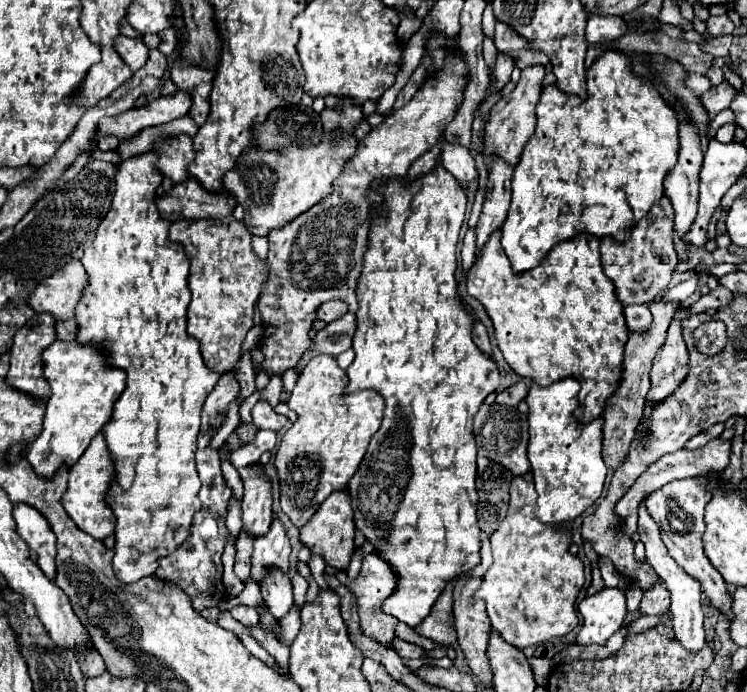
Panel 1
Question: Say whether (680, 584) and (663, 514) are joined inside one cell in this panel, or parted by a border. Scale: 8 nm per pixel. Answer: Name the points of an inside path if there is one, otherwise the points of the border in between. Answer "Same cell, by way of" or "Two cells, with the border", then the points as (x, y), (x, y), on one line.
Two cells, with the border (646, 497), (647, 512), (650, 513), (652, 519), (661, 528), (661, 538), (664, 545), (668, 548), (670, 557), (690, 577), (699, 581), (703, 592)

